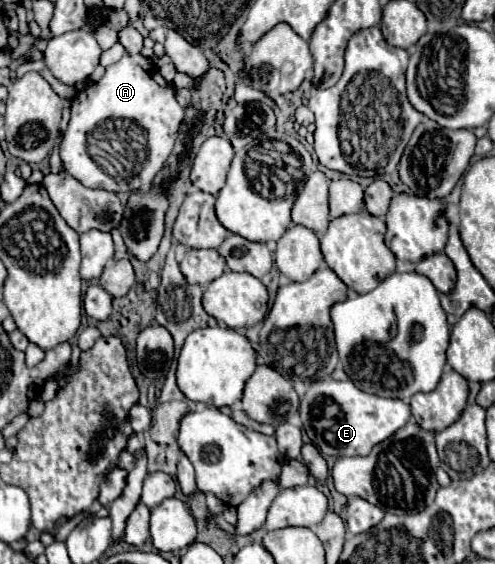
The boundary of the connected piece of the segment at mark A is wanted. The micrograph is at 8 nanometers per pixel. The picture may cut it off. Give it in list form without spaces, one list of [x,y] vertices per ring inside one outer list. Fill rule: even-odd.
[[[125,54],[119,62],[105,68],[105,74],[99,82],[93,82],[75,94],[71,102],[71,120],[61,144],[63,170],[87,188],[131,192],[149,186],[173,150],[181,120],[183,120],[183,106],[175,98],[173,84],[167,82],[159,74],[157,66],[143,54],[135,56]],[[115,118],[121,120],[113,122],[113,128],[119,136],[117,140],[125,148],[123,156],[137,156],[137,164],[133,166],[131,174],[129,176],[121,174],[121,178],[119,176],[113,178],[109,172],[103,170],[101,164],[93,160],[87,142],[87,136],[93,132],[97,132],[99,142],[107,142],[111,130],[101,130],[101,128],[107,124],[107,120]]]

